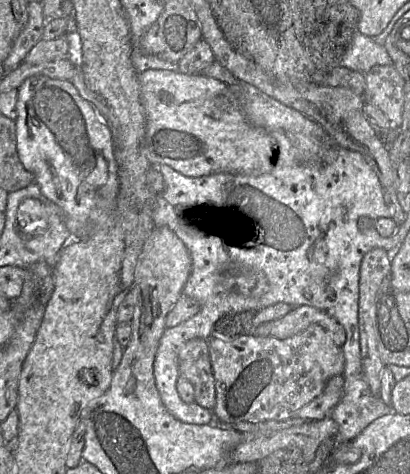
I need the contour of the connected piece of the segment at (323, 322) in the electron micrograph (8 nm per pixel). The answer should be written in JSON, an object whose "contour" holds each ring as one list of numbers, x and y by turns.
{"contour":[[298,306,280,319,263,323,255,328,257,336,270,336,278,339,292,337,312,324,322,326,332,337,334,343,343,347,346,340,345,329,333,317,311,306]]}

